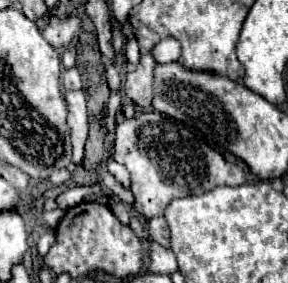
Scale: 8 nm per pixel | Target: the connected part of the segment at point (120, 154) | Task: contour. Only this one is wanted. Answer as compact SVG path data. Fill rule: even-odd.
M124 102L122 116L126 116L128 120L116 126L114 160L128 168L132 180L132 194L136 198L134 208L144 218L162 216L164 208L174 198L184 198L196 192L212 190L216 186L244 184L244 172L240 166L228 164L222 154L212 150L182 124L156 110L142 112L138 116L134 114L136 106L132 102Z

